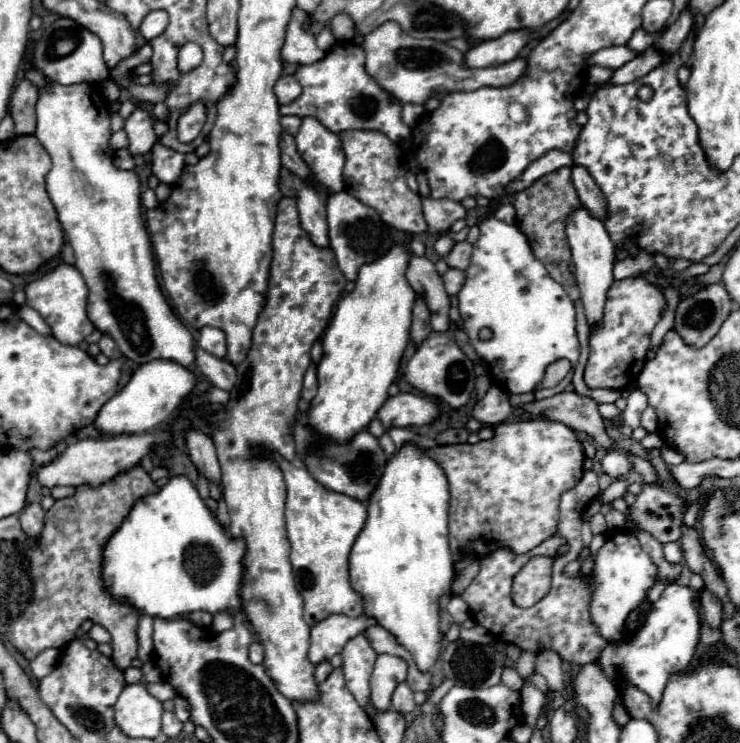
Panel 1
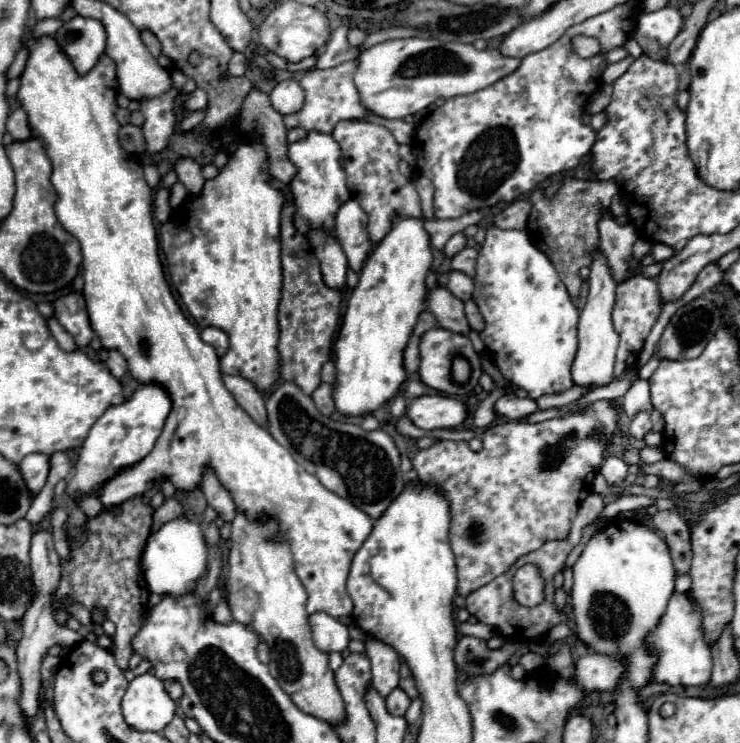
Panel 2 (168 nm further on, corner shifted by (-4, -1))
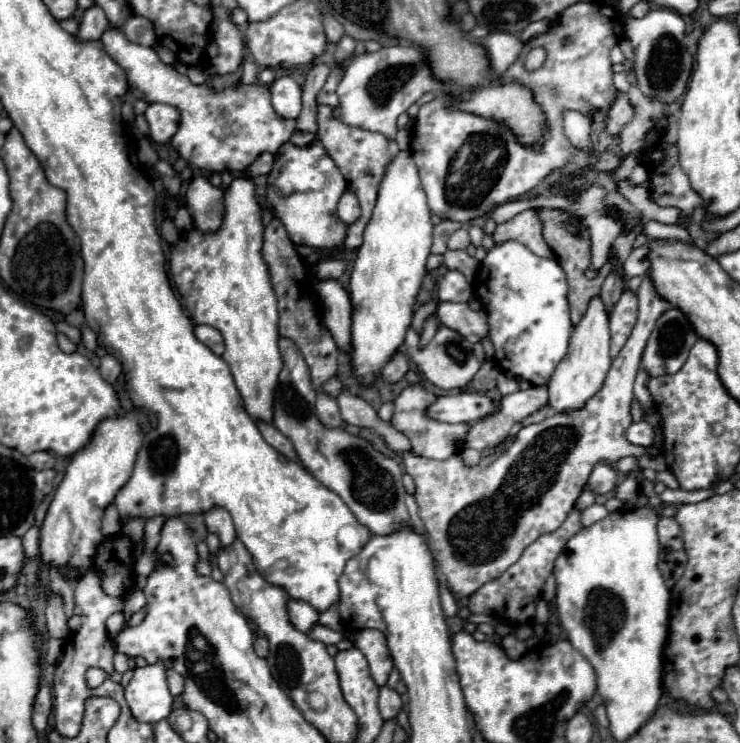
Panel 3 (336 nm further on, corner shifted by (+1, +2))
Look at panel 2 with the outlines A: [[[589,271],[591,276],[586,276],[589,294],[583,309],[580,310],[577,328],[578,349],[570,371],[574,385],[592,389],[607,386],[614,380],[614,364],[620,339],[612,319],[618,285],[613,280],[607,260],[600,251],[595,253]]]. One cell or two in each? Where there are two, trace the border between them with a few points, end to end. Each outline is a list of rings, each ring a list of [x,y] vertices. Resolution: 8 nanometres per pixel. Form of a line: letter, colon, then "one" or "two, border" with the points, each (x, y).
A: one

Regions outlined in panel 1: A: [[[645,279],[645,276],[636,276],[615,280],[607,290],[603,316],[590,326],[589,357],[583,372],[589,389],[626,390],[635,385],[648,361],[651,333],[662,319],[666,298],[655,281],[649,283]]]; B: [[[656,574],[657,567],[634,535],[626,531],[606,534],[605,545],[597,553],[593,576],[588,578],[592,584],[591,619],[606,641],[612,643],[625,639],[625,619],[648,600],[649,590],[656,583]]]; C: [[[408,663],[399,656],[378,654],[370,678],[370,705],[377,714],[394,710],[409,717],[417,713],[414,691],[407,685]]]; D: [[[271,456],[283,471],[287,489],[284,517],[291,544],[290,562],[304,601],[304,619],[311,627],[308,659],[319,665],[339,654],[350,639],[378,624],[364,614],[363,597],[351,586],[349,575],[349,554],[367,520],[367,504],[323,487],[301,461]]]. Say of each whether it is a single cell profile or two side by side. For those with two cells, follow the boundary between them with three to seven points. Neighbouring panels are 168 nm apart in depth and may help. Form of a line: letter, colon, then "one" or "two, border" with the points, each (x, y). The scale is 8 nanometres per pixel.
A: one
B: one
C: two, border (405, 682), (402, 681), (392, 692), (390, 698), (390, 707), (392, 709)
D: two, border (364, 614), (355, 617), (339, 613), (331, 614), (311, 627)

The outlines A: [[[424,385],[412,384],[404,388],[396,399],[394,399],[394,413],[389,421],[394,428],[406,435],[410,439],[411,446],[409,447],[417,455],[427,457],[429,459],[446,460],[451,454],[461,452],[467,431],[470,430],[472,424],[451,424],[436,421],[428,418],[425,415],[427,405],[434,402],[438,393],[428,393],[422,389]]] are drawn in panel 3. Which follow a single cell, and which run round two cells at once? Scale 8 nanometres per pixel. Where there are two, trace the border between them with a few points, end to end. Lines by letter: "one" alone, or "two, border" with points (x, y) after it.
A: one

